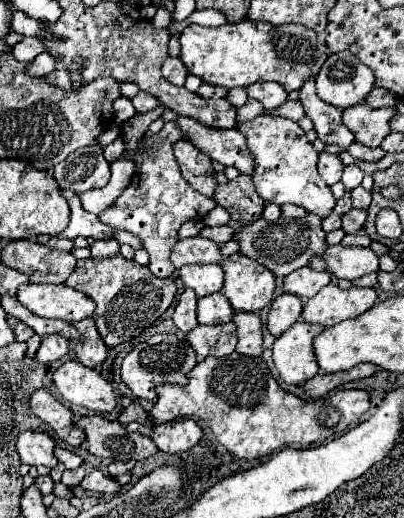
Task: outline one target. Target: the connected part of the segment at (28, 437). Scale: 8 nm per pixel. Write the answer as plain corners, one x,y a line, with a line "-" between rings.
26,430
18,436
16,440
16,448
20,454
22,464
30,464
30,466
46,466
46,468
54,468
58,464
56,456
54,456
54,438
44,434
44,432
34,432
34,430

